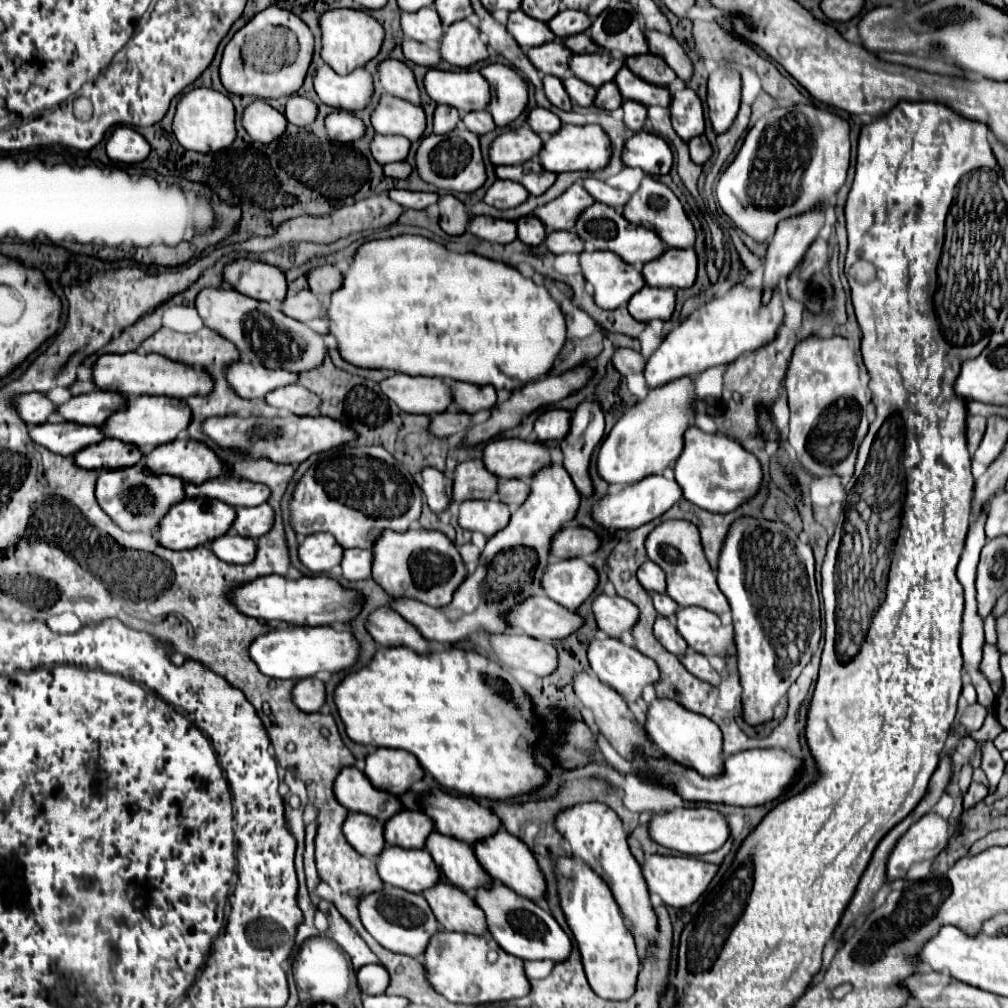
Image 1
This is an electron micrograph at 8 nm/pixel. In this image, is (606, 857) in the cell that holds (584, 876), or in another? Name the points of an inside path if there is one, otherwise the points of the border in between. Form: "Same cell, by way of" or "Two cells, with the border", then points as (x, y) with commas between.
Two cells, with the border (570, 855), (587, 864), (595, 874), (598, 874), (605, 881), (605, 884), (609, 885), (609, 890), (611, 890), (611, 894), (613, 894), (616, 902)

